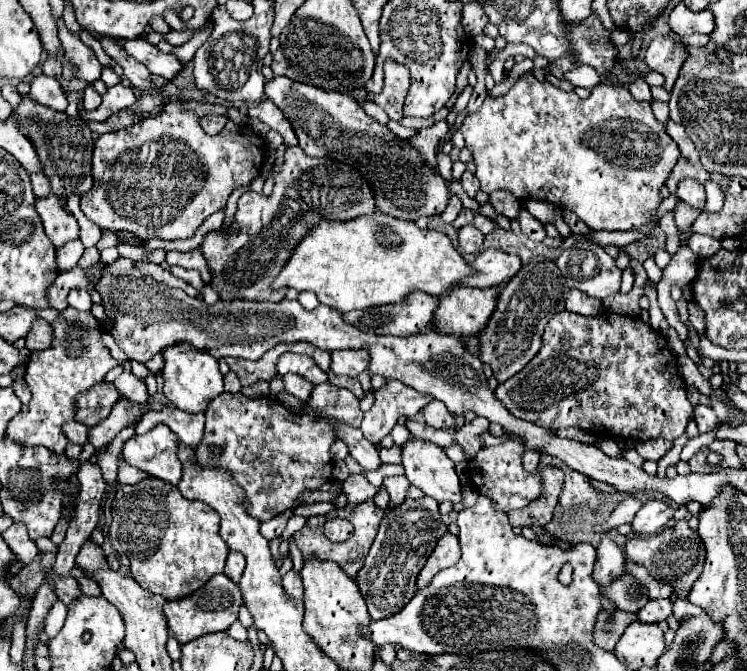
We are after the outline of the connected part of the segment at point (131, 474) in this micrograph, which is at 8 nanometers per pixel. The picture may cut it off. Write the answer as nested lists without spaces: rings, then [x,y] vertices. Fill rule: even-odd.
[[[120,462],[120,464],[118,464],[118,486],[140,482],[140,480],[146,478],[146,476],[148,476],[148,474],[144,474],[144,472],[140,472],[140,470],[128,466],[126,462]]]

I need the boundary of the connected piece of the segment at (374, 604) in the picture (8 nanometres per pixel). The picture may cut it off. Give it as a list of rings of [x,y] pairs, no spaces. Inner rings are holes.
[[[428,496],[406,500],[394,510],[386,512],[370,554],[366,556],[366,564],[358,572],[358,588],[374,620],[388,618],[410,602],[410,598],[416,594],[414,584],[418,572],[426,564],[426,558],[432,554],[438,538],[442,538],[446,532],[448,526],[440,520],[438,502]]]

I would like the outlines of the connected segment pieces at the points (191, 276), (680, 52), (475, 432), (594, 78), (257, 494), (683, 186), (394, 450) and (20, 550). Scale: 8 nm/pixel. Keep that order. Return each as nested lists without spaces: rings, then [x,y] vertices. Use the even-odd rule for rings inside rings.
[[[172,266],[170,272],[172,272],[174,276],[178,276],[178,278],[182,278],[182,280],[186,280],[188,284],[192,284],[192,286],[198,288],[198,290],[204,288],[204,282],[202,282],[198,270],[186,270],[186,268],[180,268],[180,266]]]
[[[658,36],[650,42],[648,50],[646,50],[646,56],[644,56],[644,62],[650,70],[656,70],[664,76],[664,88],[666,92],[672,90],[676,78],[678,78],[678,72],[680,72],[680,66],[682,62],[686,60],[686,50],[684,50],[684,44],[682,42],[674,42],[670,40],[670,36]]]
[[[472,420],[456,430],[456,444],[464,450],[464,458],[470,460],[480,448],[480,434],[488,430],[488,420]]]
[[[576,66],[574,70],[566,72],[564,79],[572,82],[574,86],[584,86],[584,88],[594,88],[600,84],[600,76],[592,66]]]
[[[330,382],[318,384],[312,390],[312,396],[308,400],[308,406],[304,414],[292,414],[286,410],[278,400],[274,398],[246,398],[242,394],[230,394],[222,392],[218,398],[214,398],[208,404],[206,410],[206,432],[202,442],[196,446],[196,458],[202,466],[222,466],[230,470],[236,478],[236,482],[242,486],[246,492],[246,508],[248,512],[258,518],[260,522],[274,518],[276,514],[292,508],[298,504],[298,496],[304,490],[316,490],[320,488],[326,480],[330,480],[332,472],[332,458],[330,458],[330,446],[336,440],[334,430],[332,430],[332,420],[342,420],[346,424],[358,426],[362,422],[362,410],[358,406],[358,398],[348,390],[348,388],[338,388]],[[314,412],[324,412],[326,420],[312,418]],[[218,446],[222,452],[220,456],[212,454],[212,448]]]
[[[682,180],[678,184],[678,190],[676,190],[676,196],[686,202],[688,206],[692,208],[698,208],[698,210],[704,210],[704,204],[706,204],[706,194],[704,194],[704,186],[698,182],[698,180]]]
[[[392,446],[390,450],[388,448],[382,448],[380,450],[380,458],[385,464],[399,464],[402,462],[402,448],[400,446]]]
[[[22,522],[12,524],[4,534],[2,534],[4,542],[10,546],[10,550],[18,556],[18,560],[22,560],[24,564],[30,564],[32,558],[38,554],[36,544],[30,540],[26,526]]]

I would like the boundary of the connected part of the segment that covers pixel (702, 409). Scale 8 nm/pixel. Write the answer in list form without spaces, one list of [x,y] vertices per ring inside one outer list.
[[[696,406],[694,416],[696,416],[696,424],[698,424],[700,434],[710,432],[710,430],[714,430],[718,426],[718,418],[716,418],[716,414],[714,414],[714,410],[710,406]]]

